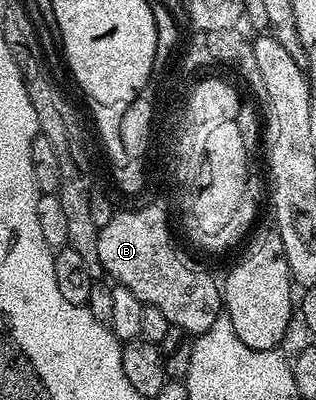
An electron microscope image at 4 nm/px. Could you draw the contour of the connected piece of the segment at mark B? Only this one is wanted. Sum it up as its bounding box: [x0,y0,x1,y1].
[98,208,223,336]

